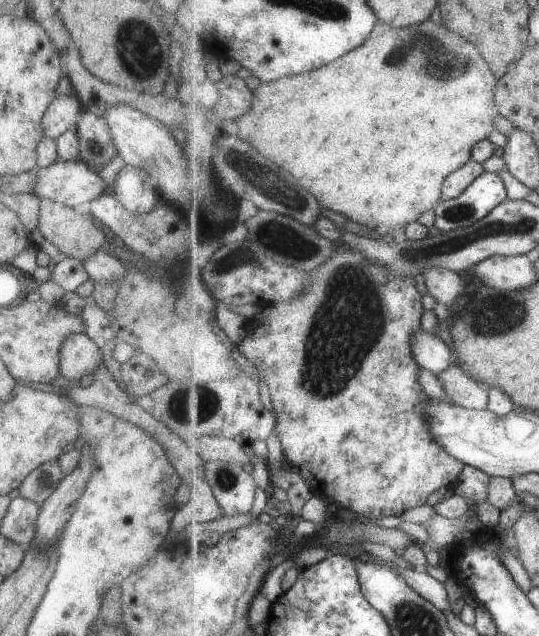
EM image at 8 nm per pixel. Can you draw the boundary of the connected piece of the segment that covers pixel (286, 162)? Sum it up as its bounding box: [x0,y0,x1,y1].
[233,18,500,232]

